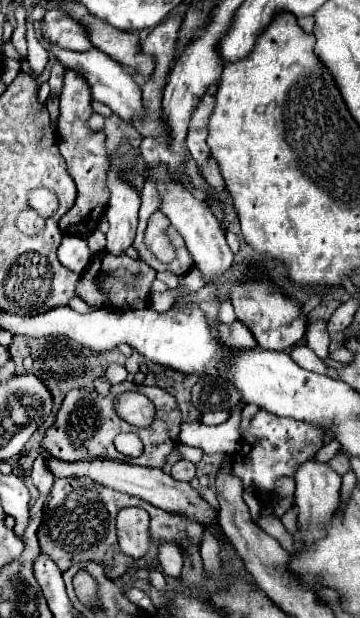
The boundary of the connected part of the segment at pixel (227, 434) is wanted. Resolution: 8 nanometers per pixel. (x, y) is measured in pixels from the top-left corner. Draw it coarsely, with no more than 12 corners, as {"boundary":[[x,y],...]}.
{"boundary":[[242,402],[226,424],[182,422],[180,442],[204,454],[234,454]]}

